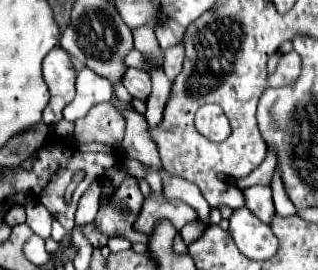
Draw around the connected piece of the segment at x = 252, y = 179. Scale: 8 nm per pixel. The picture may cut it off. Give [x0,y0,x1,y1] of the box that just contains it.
[235,148,277,188]

